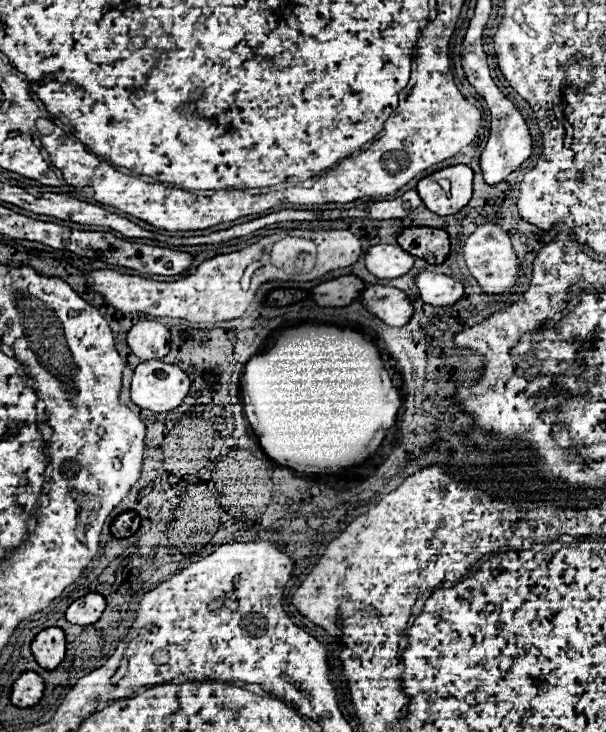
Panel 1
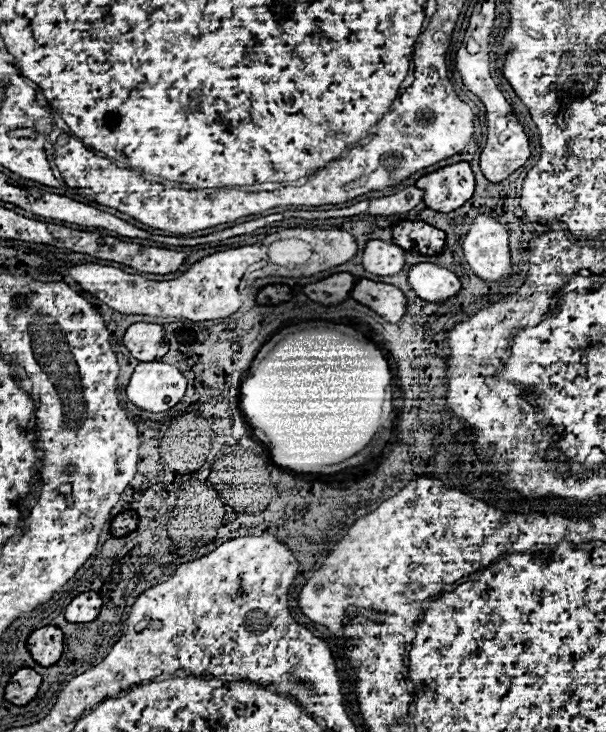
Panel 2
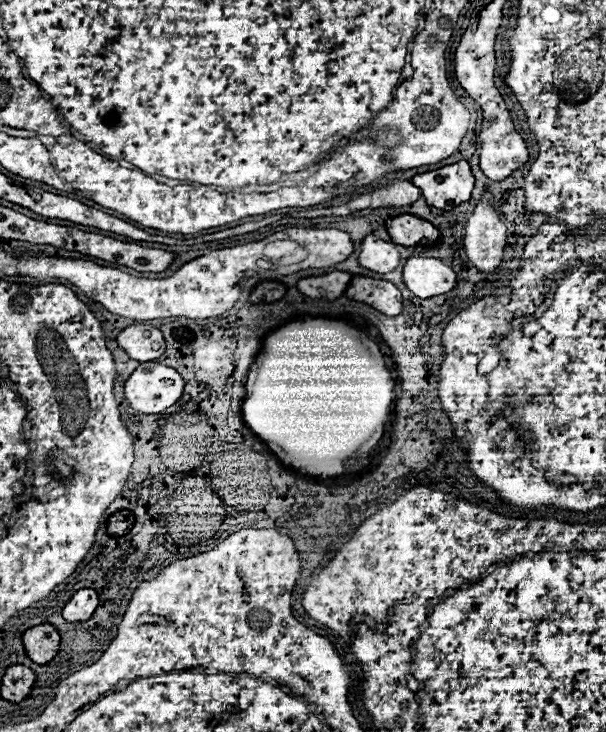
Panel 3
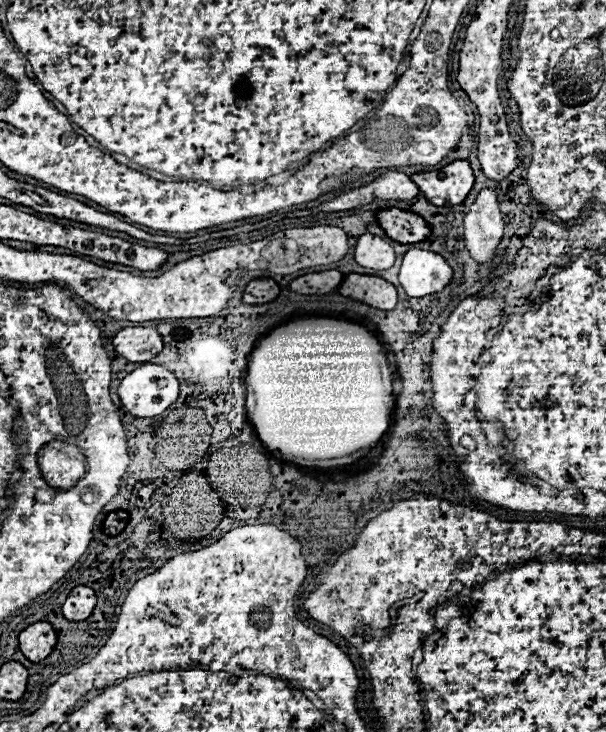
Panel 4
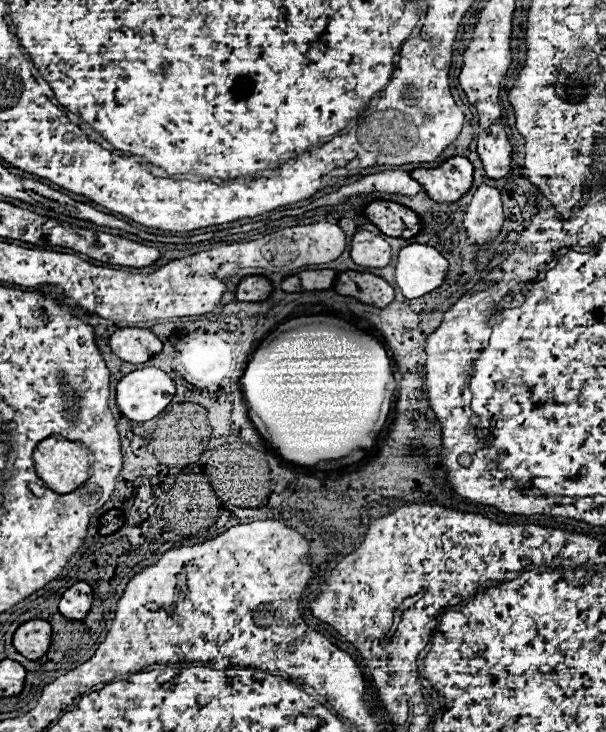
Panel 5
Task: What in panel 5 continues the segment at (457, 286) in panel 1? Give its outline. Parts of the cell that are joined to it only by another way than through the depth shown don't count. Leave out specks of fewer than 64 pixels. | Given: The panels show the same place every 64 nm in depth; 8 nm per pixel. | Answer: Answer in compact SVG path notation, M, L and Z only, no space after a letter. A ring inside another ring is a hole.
M410 244L398 254L396 282L406 298L420 298L440 288L446 274L446 258L432 246Z

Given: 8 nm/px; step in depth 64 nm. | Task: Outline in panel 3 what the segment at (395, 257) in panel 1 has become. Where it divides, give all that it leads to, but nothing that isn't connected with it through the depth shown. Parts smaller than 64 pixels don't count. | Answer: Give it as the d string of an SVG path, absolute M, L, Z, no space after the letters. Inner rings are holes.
M370 234L362 242L358 262L372 272L386 274L386 272L392 272L400 264L400 252L398 252L396 244L384 242Z

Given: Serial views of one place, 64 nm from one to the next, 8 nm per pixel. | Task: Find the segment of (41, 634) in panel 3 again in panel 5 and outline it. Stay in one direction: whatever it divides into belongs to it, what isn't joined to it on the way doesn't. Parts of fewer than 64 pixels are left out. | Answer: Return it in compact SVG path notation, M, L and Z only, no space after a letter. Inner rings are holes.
M46 620L24 622L14 634L14 648L28 660L42 658L52 644L52 628Z

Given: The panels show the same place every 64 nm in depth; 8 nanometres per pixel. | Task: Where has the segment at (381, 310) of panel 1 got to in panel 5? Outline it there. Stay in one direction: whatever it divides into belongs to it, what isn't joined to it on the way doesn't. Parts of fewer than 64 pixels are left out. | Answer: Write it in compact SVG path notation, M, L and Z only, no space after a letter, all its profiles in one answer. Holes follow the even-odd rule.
M354 270L340 272L334 290L342 296L352 296L364 304L372 304L378 308L386 308L394 302L394 288L374 274L362 274Z

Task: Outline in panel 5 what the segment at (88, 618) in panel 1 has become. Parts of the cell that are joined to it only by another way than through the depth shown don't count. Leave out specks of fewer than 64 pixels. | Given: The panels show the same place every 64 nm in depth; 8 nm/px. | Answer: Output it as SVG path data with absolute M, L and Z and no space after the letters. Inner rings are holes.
M78 582L66 590L58 608L68 620L84 620L92 606L92 588L86 582Z

